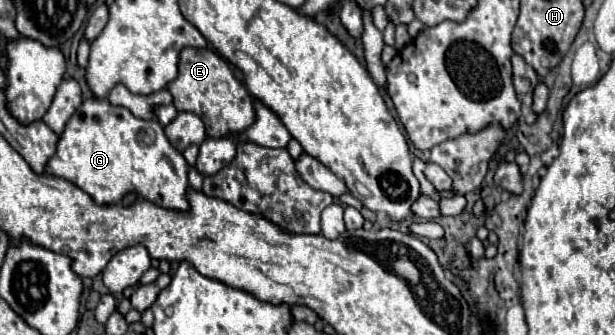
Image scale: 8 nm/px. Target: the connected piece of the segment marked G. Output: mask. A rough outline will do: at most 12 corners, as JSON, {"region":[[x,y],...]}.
{"region":[[88,98],[46,174],[96,204],[188,210],[188,162],[156,120]]}

